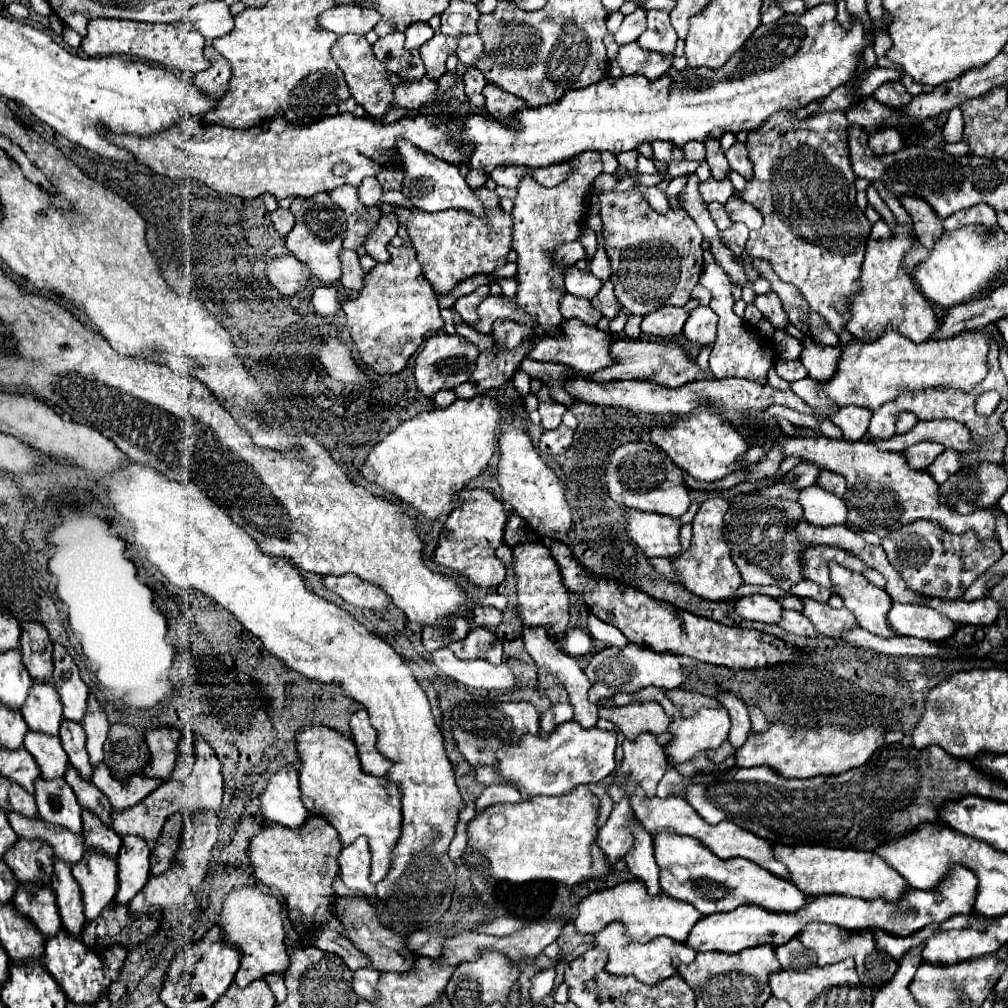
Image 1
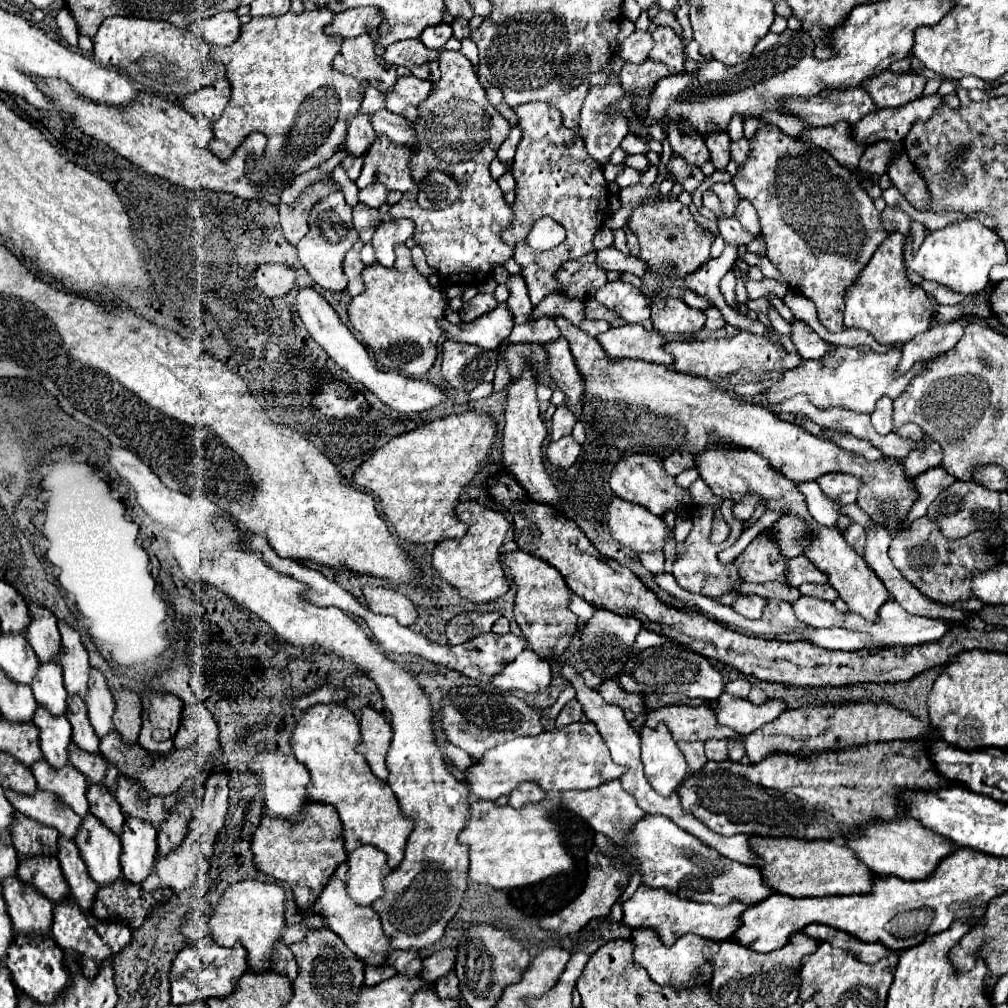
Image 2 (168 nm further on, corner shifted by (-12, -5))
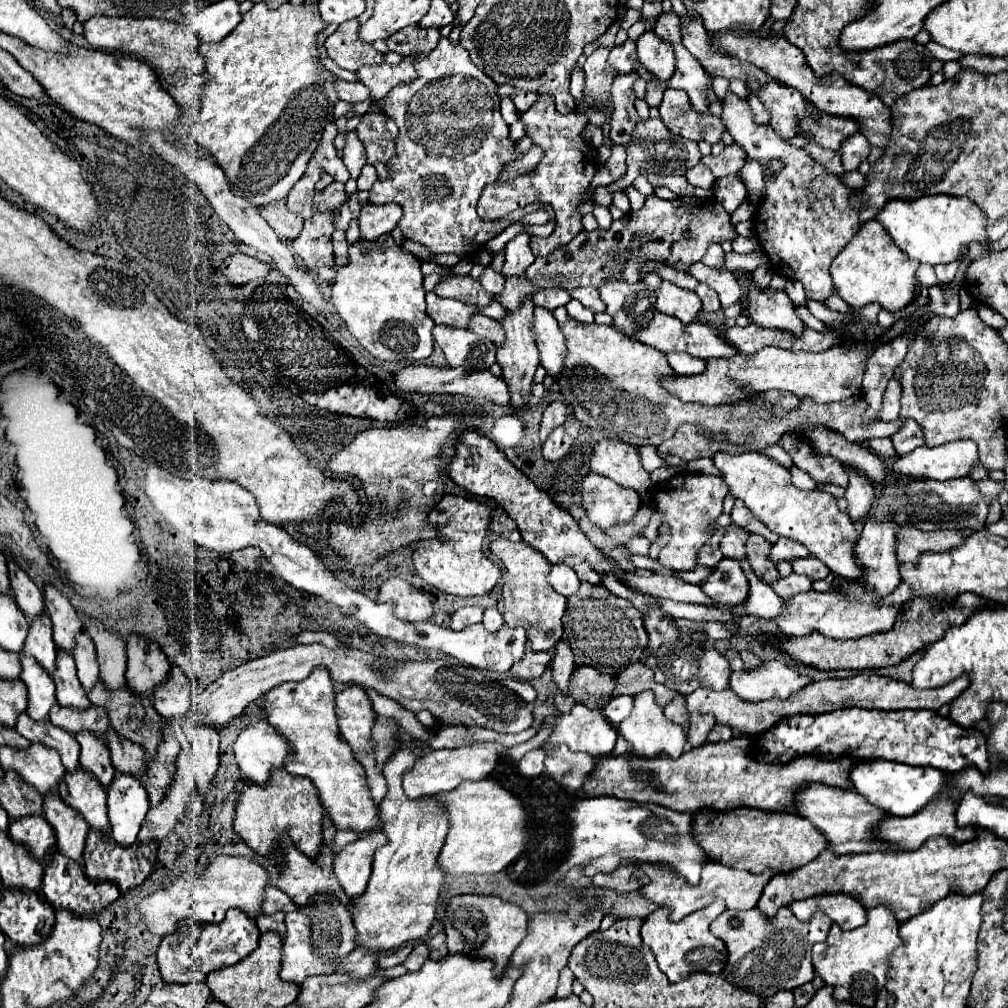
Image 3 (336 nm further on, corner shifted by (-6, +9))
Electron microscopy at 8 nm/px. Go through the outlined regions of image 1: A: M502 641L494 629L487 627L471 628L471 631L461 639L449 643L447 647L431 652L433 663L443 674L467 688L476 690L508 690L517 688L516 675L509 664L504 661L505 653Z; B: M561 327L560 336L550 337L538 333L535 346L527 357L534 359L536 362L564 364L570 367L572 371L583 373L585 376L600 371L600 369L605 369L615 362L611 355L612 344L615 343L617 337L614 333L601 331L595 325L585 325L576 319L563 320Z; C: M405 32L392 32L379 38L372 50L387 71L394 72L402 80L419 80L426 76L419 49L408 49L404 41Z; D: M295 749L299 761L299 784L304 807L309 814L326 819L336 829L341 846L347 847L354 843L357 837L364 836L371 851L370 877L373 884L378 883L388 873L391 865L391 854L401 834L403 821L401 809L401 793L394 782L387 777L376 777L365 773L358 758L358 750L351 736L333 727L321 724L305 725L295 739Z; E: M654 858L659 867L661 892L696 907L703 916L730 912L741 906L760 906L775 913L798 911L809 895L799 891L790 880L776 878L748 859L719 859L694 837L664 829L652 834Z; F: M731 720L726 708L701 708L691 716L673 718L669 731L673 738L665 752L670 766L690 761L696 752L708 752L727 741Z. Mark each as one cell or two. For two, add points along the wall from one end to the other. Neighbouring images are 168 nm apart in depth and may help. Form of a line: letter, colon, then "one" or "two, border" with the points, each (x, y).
A: two, border (448, 646), (457, 658), (482, 658), (492, 663), (504, 661)
B: one
C: one
D: one
E: one
F: one

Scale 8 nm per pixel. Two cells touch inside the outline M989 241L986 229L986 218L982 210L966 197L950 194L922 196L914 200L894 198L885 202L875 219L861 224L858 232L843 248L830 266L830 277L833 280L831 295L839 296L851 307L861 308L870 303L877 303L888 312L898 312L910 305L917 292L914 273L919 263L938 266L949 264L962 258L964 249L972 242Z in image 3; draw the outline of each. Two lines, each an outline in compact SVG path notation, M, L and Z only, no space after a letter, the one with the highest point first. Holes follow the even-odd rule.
M950 194L927 195L914 200L888 200L875 220L884 226L895 246L907 257L930 266L956 262L962 258L965 247L970 243L989 241L982 210L969 198Z
M872 219L861 224L849 244L833 260L829 269L833 280L831 295L839 296L851 307L861 308L877 303L890 313L898 312L910 305L918 290L914 277L918 267L918 261L899 250L884 226Z

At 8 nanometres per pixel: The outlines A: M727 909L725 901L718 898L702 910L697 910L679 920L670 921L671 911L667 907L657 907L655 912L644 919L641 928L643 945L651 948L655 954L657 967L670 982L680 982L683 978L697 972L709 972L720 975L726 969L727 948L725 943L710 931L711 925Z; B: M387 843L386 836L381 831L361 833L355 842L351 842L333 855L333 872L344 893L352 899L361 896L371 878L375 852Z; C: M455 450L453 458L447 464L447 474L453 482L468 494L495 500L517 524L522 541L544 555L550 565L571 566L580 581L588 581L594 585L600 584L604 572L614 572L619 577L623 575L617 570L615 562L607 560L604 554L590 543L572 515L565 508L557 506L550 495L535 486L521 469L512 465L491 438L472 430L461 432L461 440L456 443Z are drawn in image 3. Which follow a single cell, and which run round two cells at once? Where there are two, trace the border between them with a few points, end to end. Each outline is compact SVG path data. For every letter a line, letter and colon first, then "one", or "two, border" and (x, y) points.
A: one
B: one
C: one

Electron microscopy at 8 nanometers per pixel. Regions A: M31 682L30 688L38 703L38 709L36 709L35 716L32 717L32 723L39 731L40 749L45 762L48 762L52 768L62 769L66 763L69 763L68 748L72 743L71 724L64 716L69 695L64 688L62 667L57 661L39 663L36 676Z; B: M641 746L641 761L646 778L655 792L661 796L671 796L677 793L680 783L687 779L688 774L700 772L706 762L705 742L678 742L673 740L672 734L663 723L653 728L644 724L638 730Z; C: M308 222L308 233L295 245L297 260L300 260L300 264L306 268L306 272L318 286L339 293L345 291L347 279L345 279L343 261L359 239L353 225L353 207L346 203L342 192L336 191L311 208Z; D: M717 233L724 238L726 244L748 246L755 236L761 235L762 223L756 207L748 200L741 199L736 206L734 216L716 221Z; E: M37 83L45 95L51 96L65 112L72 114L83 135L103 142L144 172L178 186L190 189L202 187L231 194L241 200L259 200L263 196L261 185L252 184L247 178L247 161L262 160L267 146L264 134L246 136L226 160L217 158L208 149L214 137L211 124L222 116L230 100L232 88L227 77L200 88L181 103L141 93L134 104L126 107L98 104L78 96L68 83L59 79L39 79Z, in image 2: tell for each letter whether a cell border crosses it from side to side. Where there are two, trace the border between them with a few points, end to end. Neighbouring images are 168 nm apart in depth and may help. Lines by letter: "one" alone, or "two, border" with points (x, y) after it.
A: two, border (38, 707), (43, 707), (52, 715), (63, 715)
B: two, border (677, 743), (676, 745), (685, 759), (689, 773)
C: one
D: two, border (734, 215), (744, 226), (754, 236)
E: two, border (181, 103), (192, 114), (205, 117), (211, 123)

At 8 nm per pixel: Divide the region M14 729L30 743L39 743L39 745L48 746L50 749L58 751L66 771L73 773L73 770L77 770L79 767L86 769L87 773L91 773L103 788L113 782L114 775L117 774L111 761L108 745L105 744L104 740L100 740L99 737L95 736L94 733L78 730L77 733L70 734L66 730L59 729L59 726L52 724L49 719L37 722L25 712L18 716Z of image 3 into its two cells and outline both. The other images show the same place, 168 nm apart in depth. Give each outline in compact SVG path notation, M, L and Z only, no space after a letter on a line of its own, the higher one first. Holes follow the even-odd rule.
M22 712L22 715L17 718L14 729L30 743L39 743L39 745L58 751L66 771L73 773L73 770L79 768L80 744L76 737L66 730L59 729L59 726L52 724L51 720L37 722Z
M78 730L73 735L80 744L79 767L91 773L103 788L107 787L117 774L111 761L108 745L94 733Z

